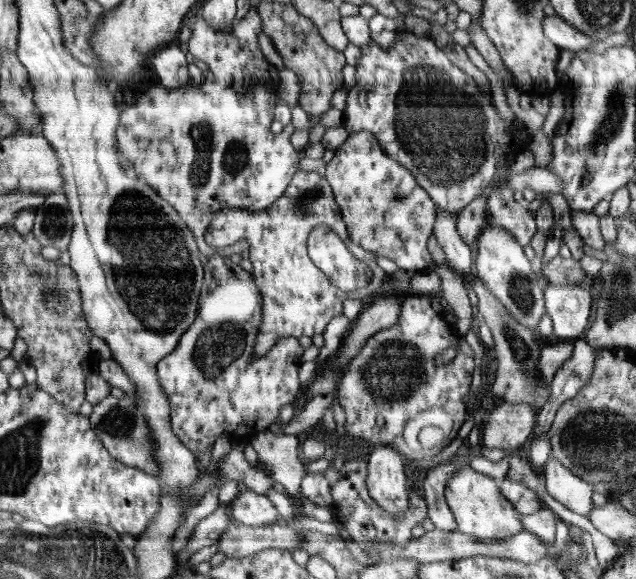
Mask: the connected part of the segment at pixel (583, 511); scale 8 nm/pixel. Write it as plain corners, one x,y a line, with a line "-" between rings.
552,452
542,473
545,476
547,493
553,499
575,514
586,517
590,515
595,507
591,500
594,491
592,483
575,476

